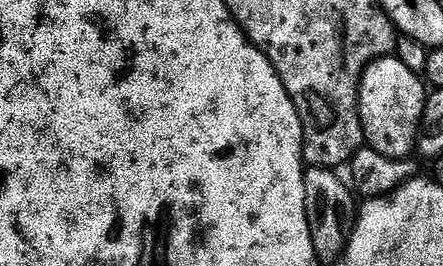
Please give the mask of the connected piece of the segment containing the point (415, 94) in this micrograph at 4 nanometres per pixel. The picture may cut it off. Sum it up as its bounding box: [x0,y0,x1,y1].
[357,57,427,160]

